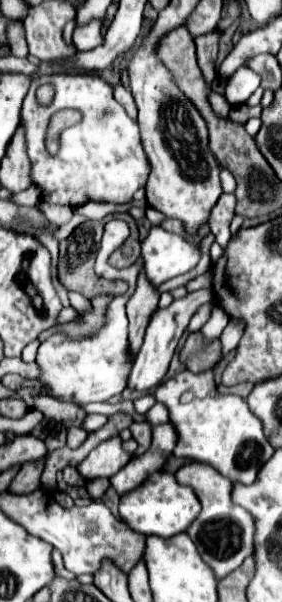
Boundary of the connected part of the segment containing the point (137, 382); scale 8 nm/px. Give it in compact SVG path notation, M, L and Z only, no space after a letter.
M200 289L173 301L167 308L157 309L157 313L151 317L151 323L149 323L147 333L145 333L145 341L137 353L137 359L135 359L131 377L129 377L129 389L131 391L149 391L161 383L161 379L165 377L165 373L169 369L169 361L175 353L179 337L183 335L185 327L189 325L191 315L194 315L201 305L210 302L213 298L212 289Z

